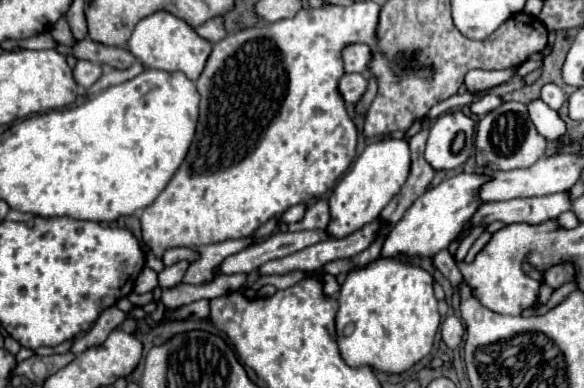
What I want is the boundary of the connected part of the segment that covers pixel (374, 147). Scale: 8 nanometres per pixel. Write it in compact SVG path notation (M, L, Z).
M382 140L366 146L352 170L334 186L330 202L330 222L326 226L328 236L346 238L356 230L374 222L386 204L400 192L410 170L410 150L404 140Z

